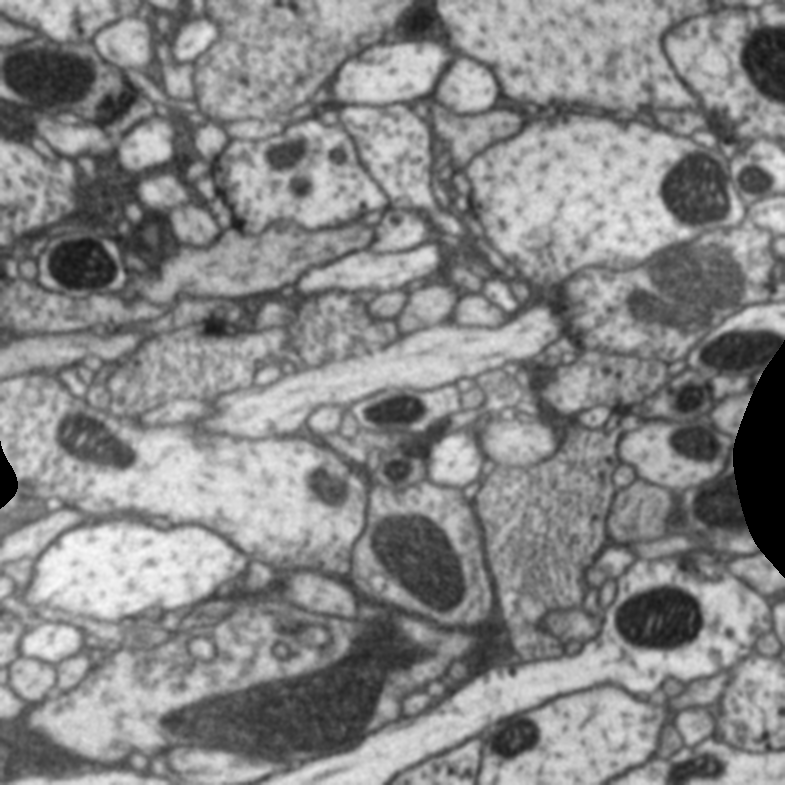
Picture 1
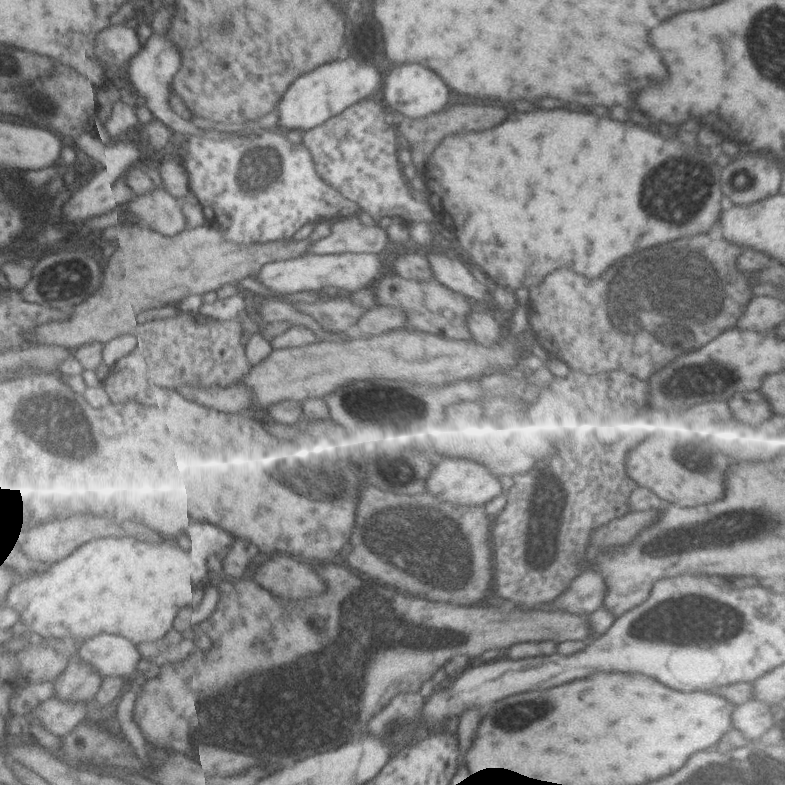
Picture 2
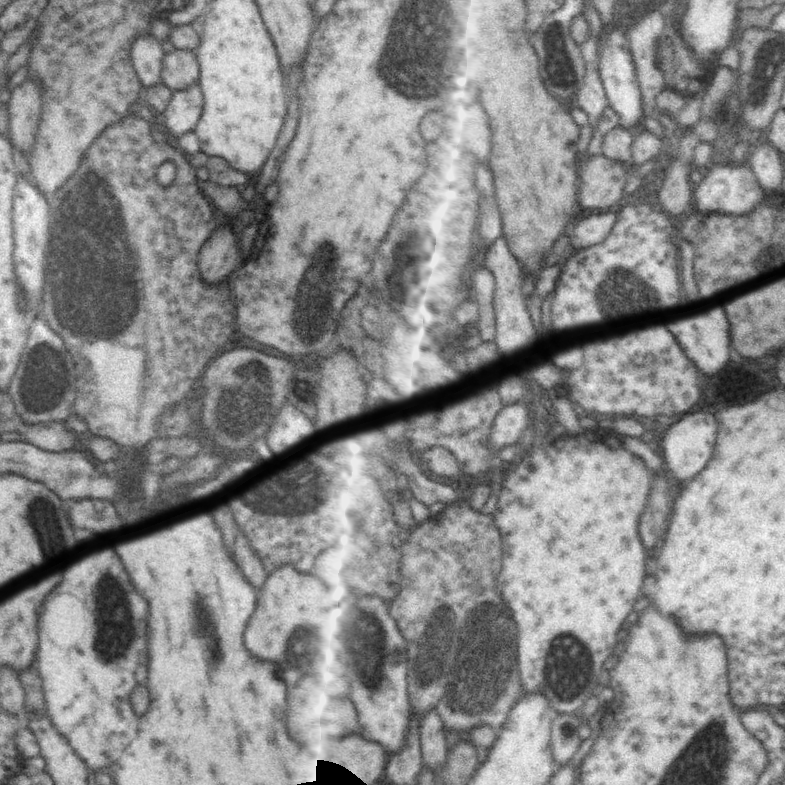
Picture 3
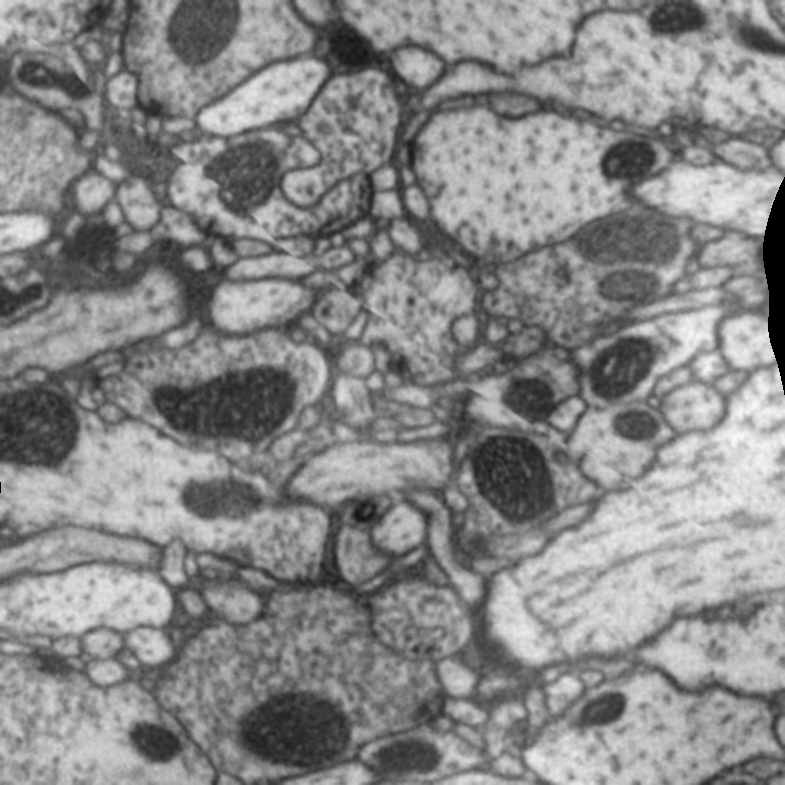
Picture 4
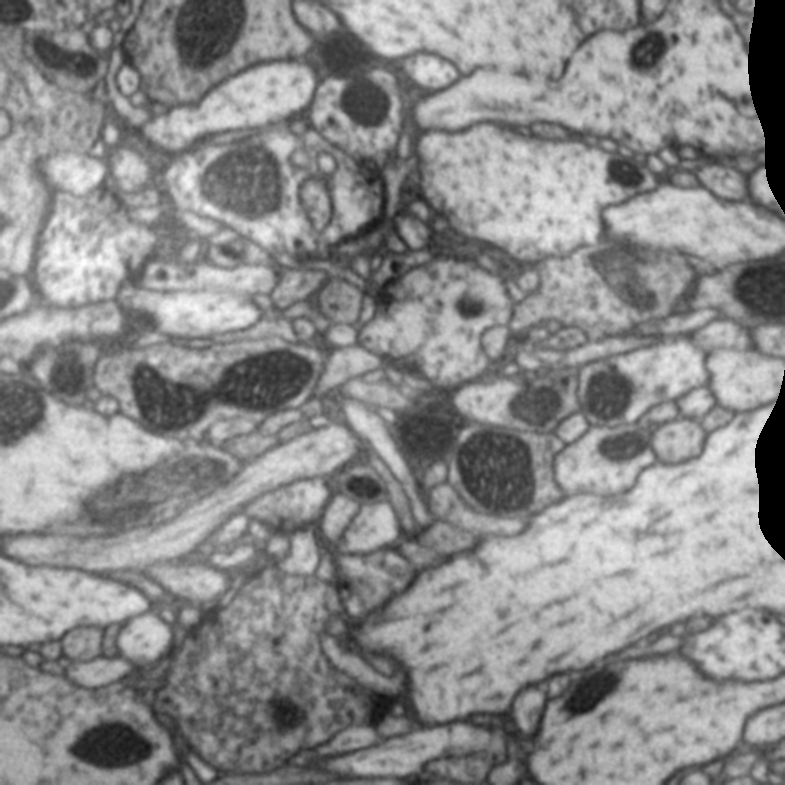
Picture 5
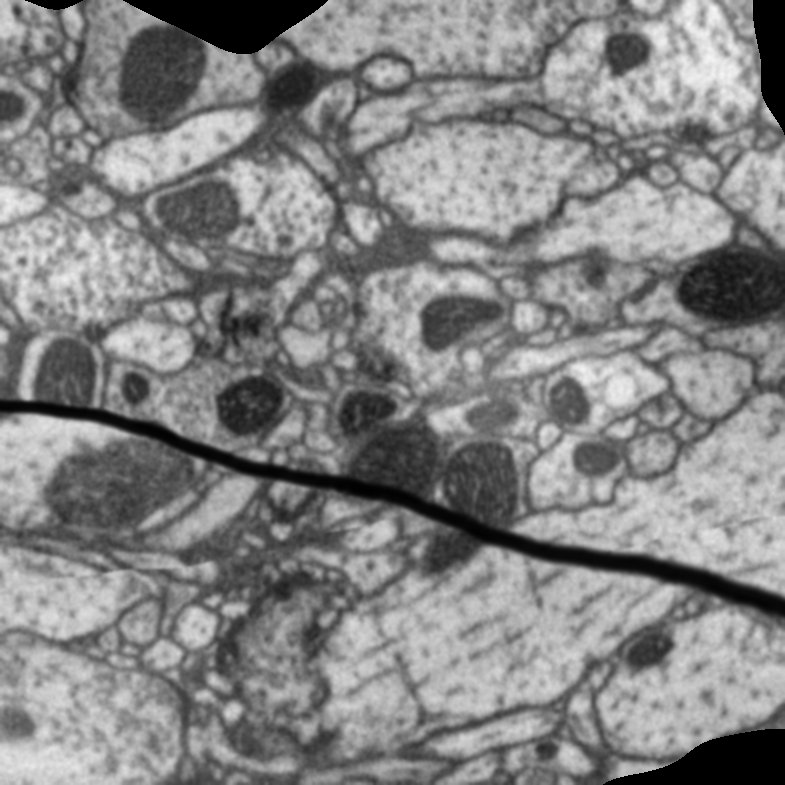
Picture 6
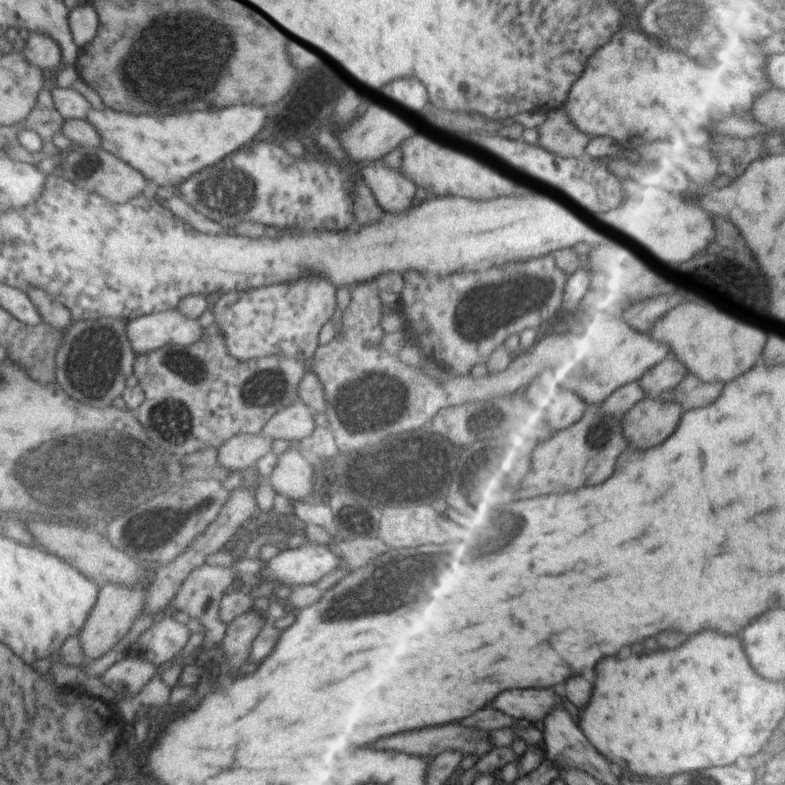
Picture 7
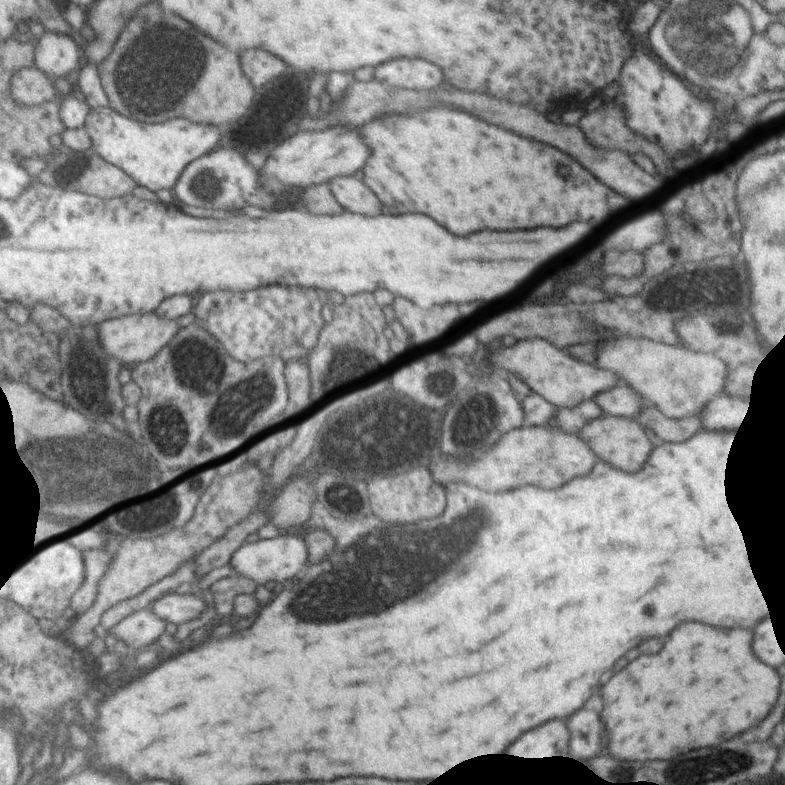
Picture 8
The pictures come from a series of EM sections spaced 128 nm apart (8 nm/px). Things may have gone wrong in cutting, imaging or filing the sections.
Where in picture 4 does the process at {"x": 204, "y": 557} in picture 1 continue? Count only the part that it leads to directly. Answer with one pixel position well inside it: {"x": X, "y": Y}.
{"x": 73, "y": 602}

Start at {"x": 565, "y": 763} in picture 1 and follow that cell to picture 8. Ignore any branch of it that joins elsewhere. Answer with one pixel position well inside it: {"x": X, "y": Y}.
{"x": 705, "y": 687}

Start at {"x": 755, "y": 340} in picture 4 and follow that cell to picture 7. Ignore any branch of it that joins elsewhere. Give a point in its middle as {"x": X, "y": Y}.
{"x": 720, "y": 346}

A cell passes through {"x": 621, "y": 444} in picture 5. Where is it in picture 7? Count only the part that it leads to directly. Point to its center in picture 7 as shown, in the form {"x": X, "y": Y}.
{"x": 587, "y": 453}

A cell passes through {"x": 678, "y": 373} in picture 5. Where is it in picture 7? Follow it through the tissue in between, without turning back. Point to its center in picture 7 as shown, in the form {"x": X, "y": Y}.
{"x": 600, "y": 359}

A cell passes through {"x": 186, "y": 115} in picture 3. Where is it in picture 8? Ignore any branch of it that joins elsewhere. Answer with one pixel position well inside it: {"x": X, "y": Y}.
{"x": 179, "y": 609}

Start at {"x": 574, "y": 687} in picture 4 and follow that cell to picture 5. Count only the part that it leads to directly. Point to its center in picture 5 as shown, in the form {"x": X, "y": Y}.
{"x": 526, "y": 712}

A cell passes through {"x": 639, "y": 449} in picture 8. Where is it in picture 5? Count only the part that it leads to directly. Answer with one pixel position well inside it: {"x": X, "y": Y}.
{"x": 681, "y": 439}

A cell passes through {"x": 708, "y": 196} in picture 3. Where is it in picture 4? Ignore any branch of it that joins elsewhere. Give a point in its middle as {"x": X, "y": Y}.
{"x": 124, "y": 90}

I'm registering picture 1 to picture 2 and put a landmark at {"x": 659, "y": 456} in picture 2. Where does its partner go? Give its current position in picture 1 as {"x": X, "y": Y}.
{"x": 635, "y": 437}

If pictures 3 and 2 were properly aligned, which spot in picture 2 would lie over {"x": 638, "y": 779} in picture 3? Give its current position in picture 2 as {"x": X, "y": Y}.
{"x": 779, "y": 97}

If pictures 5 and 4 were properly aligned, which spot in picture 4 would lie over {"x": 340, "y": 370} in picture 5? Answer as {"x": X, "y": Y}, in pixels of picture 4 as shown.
{"x": 334, "y": 382}

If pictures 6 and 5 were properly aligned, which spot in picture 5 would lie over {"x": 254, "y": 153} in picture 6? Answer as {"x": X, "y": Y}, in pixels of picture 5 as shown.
{"x": 281, "y": 124}

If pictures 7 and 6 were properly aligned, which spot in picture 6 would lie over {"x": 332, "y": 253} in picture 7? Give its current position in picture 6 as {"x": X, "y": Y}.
{"x": 294, "y": 272}

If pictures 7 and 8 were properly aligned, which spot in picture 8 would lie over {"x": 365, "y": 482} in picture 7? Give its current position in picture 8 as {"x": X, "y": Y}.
{"x": 352, "y": 450}

